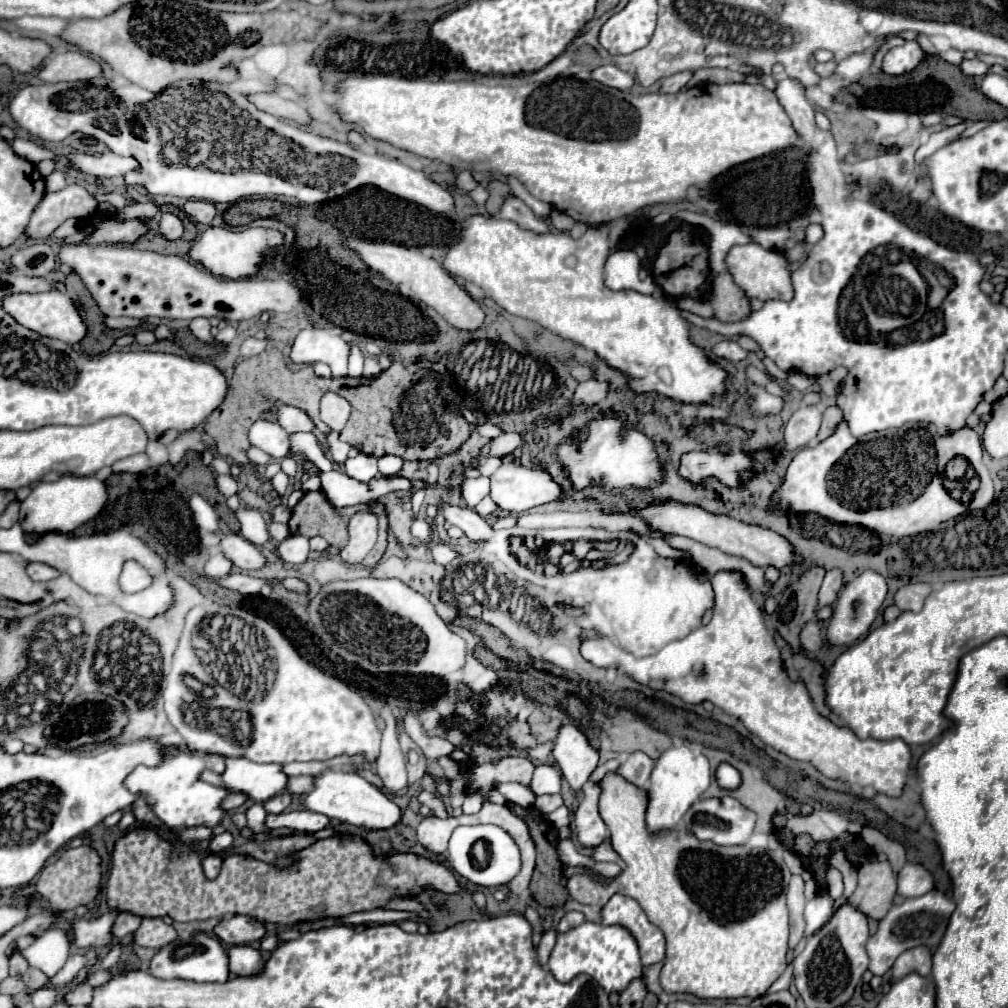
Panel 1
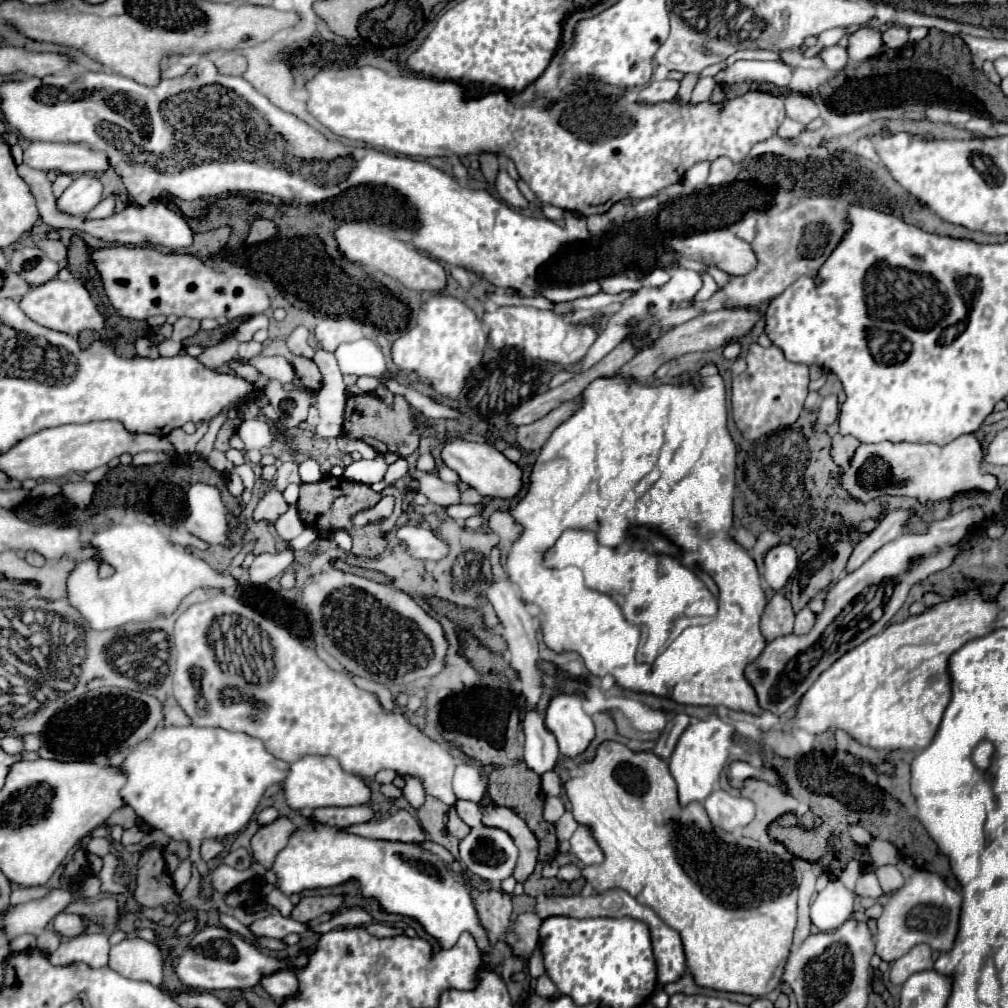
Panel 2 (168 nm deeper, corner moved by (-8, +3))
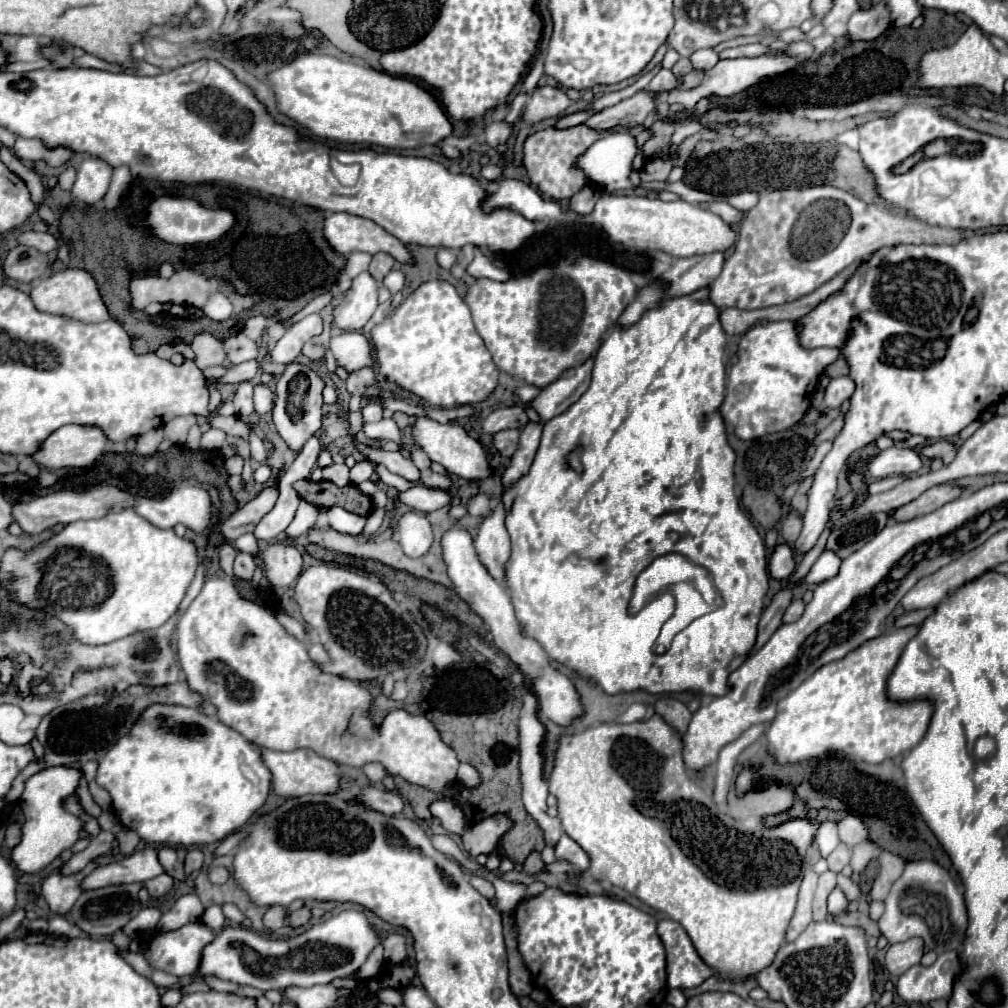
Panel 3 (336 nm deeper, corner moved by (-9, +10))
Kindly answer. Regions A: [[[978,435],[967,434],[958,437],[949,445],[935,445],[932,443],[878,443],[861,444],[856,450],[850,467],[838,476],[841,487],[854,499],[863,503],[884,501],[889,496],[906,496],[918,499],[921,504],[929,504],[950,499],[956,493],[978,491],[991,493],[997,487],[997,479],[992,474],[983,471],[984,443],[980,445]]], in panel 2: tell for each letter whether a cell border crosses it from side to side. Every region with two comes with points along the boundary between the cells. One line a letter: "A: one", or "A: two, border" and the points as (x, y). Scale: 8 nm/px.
A: one

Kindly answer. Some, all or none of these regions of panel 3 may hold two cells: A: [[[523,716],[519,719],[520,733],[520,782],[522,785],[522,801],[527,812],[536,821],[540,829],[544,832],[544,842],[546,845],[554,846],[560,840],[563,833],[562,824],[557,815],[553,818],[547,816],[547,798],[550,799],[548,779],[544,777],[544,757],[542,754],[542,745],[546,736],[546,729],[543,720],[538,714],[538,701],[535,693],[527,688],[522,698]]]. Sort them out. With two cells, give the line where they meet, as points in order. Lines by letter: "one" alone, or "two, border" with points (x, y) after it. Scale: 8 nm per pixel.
A: one

